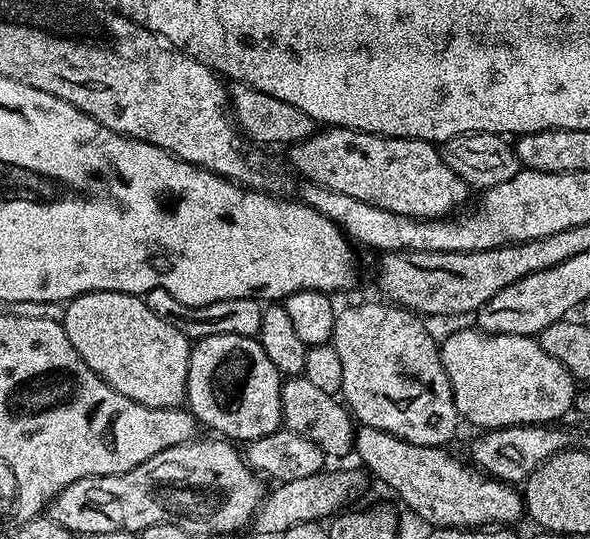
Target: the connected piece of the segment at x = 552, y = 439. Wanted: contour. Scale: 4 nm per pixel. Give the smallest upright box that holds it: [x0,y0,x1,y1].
[472,424,571,483]

